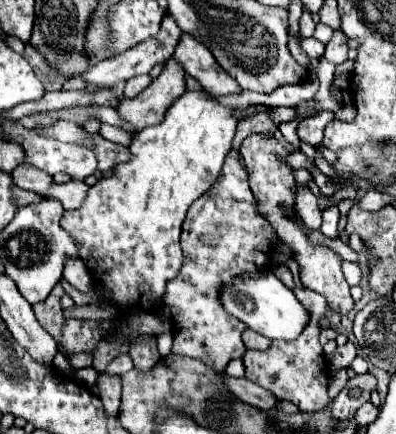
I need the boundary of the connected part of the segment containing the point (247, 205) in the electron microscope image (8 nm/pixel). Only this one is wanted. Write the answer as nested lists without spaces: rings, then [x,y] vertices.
[[[230,150],[226,164],[222,168],[222,174],[216,182],[216,186],[200,196],[188,210],[186,220],[182,224],[182,252],[184,252],[184,264],[180,268],[180,274],[172,280],[172,284],[166,288],[164,294],[164,304],[170,308],[172,318],[174,318],[174,344],[172,352],[180,356],[190,356],[202,360],[206,366],[214,370],[224,370],[226,364],[234,358],[242,358],[246,348],[242,342],[242,332],[246,330],[246,324],[240,322],[238,318],[230,316],[222,302],[220,302],[220,292],[224,286],[230,286],[234,276],[240,274],[250,274],[250,272],[260,272],[264,270],[264,264],[272,252],[272,238],[276,236],[274,228],[268,224],[268,220],[258,212],[258,202],[248,186],[248,172],[242,168],[238,162],[240,154],[238,150]]]

